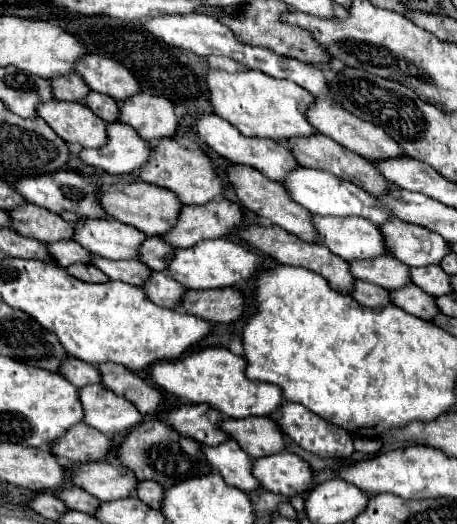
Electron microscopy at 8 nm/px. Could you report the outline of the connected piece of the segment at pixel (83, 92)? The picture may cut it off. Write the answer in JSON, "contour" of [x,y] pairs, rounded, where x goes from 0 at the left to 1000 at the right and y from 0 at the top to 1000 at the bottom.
{"contour":[[[168,141],[112,149],[112,156],[116,156],[116,179],[125,183],[125,191],[186,195],[186,183],[199,176],[199,168],[186,160],[186,153],[177,153],[177,145],[168,145]]]}

